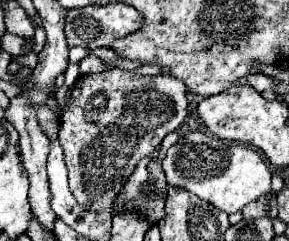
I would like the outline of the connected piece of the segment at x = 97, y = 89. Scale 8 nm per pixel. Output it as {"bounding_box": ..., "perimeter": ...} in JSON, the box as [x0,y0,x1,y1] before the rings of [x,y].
{"bounding_box":[58,69,186,213],"perimeter":[[[122,69],[80,75],[60,115],[58,135],[70,173],[70,189],[78,205],[96,213],[112,213],[116,197],[138,161],[148,157],[168,133],[176,131],[186,113],[186,87],[174,77],[142,77]]]}

